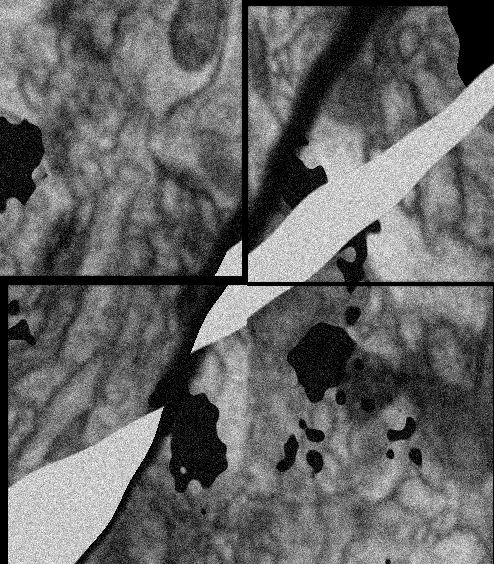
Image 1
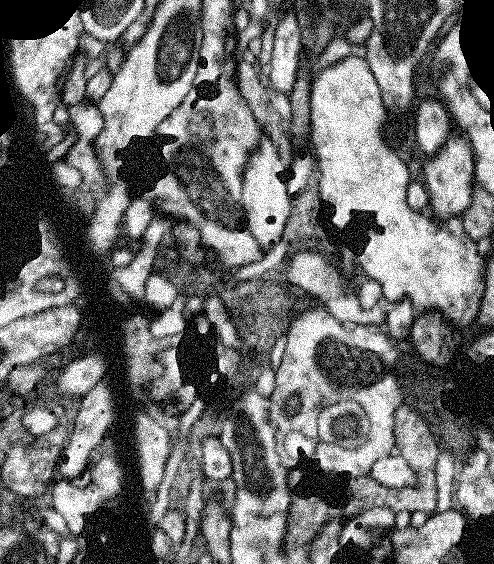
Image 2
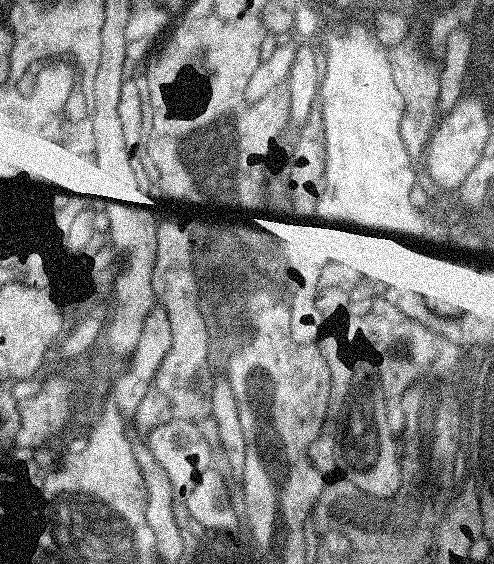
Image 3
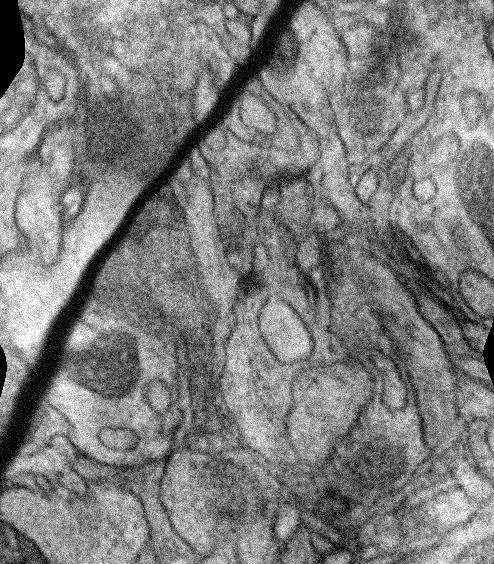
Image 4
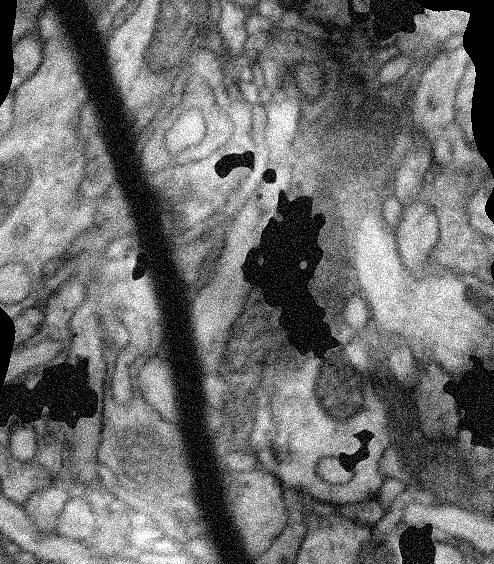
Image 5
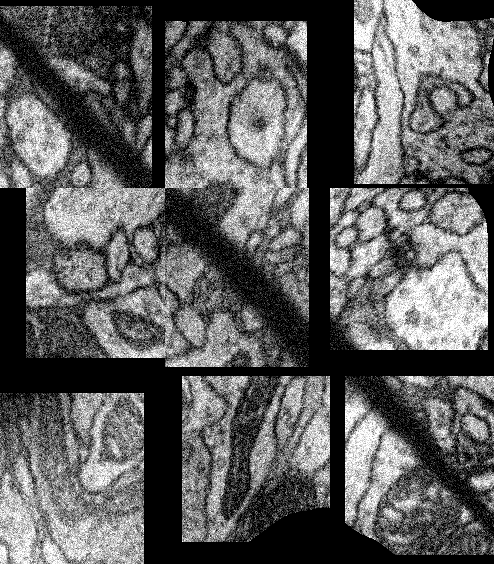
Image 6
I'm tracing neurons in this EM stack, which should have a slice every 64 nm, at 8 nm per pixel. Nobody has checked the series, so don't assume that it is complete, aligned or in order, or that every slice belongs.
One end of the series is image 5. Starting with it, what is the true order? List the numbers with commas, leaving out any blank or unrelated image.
5, 4, 1, 2, 6, 3

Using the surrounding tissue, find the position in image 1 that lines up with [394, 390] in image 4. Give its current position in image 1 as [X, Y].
[115, 386]

